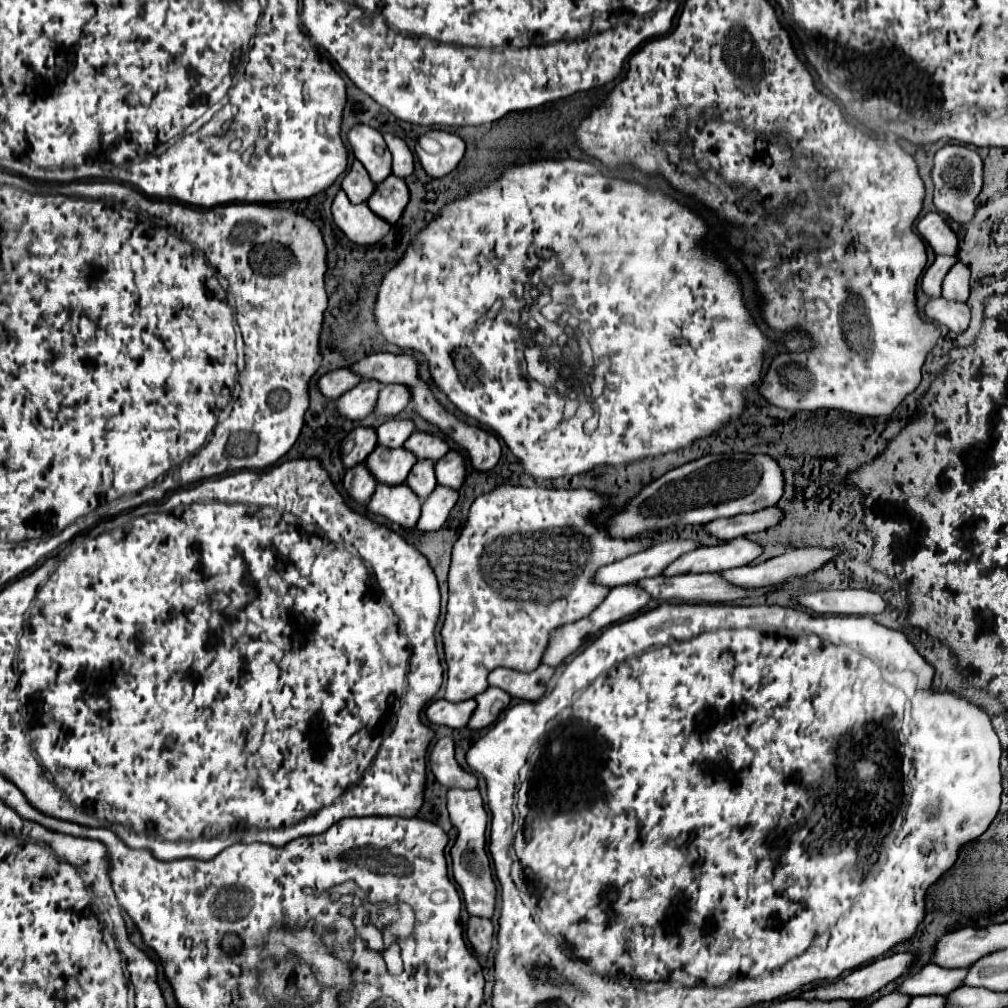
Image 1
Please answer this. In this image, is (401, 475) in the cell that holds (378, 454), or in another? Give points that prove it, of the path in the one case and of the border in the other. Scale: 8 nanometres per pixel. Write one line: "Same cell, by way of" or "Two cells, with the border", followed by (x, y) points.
Same cell, by way of (384, 472)

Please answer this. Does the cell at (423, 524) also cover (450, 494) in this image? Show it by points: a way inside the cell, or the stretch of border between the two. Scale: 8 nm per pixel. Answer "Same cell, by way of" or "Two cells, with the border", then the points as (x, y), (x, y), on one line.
Same cell, by way of (438, 498)

